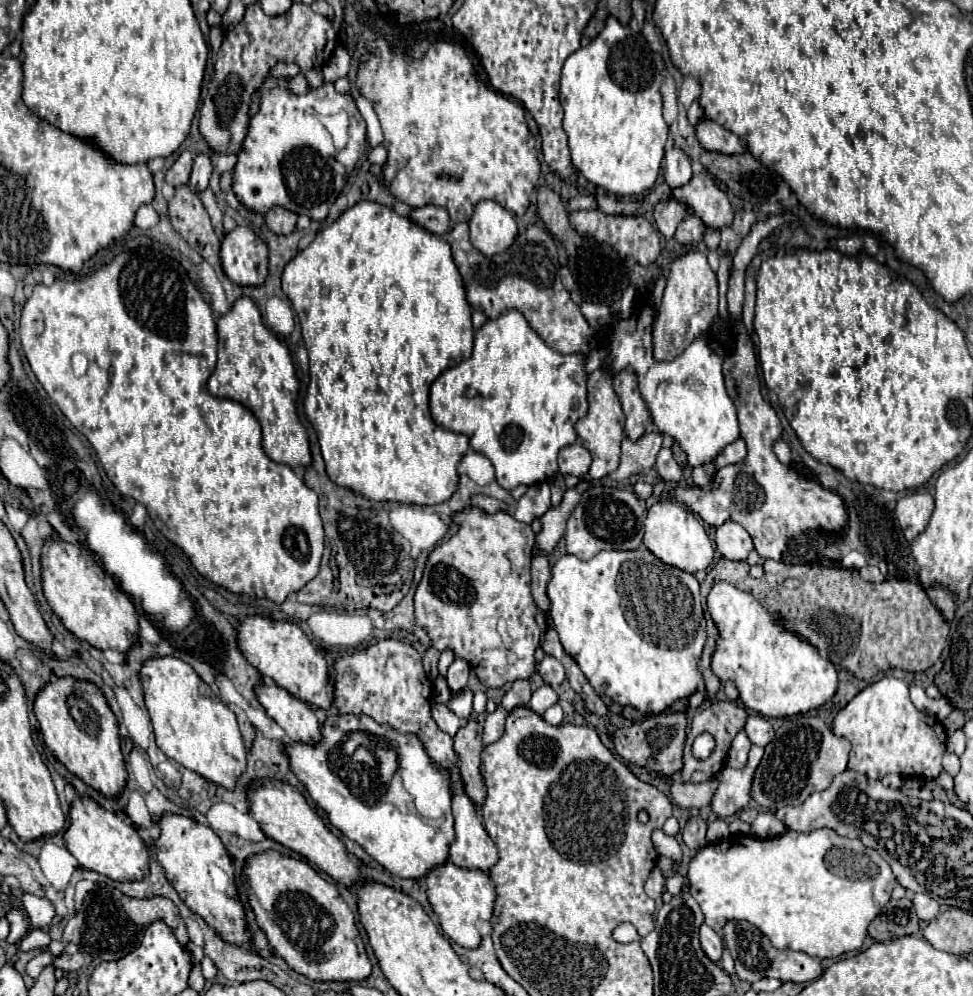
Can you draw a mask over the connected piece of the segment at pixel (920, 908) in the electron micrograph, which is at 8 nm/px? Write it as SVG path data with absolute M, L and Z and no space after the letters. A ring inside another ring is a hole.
M917 893L913 897L913 905L915 905L915 911L917 911L919 919L925 921L925 923L929 923L931 919L935 919L939 915L939 903L935 899L931 899L929 895Z

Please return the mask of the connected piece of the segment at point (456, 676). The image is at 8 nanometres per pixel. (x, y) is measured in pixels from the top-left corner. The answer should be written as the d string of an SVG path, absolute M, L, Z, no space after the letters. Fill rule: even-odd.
M453 659L453 663L449 665L449 673L447 673L447 683L451 687L451 691L461 691L467 687L467 679L469 679L469 663L465 659Z

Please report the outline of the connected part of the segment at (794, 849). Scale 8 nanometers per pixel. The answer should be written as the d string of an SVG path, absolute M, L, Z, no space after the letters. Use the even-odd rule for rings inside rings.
M829 827L809 833L787 831L773 839L731 835L721 843L701 847L689 863L687 879L691 895L701 905L705 923L717 935L723 935L723 925L727 921L743 919L767 935L777 949L803 951L817 959L859 951L869 923L891 899L891 891L897 885L891 865L879 855L879 851L865 847L859 839L841 837Z

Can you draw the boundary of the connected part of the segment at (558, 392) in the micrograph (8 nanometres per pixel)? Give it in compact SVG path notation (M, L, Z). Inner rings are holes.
M507 311L499 319L489 319L475 331L473 355L443 371L431 385L429 409L437 425L447 431L469 437L471 449L483 453L495 467L497 483L511 491L517 485L535 485L551 481L557 473L557 455L563 447L577 441L575 423L589 409L587 403L587 371L585 355L563 355L547 347L545 341L531 329L523 313Z

